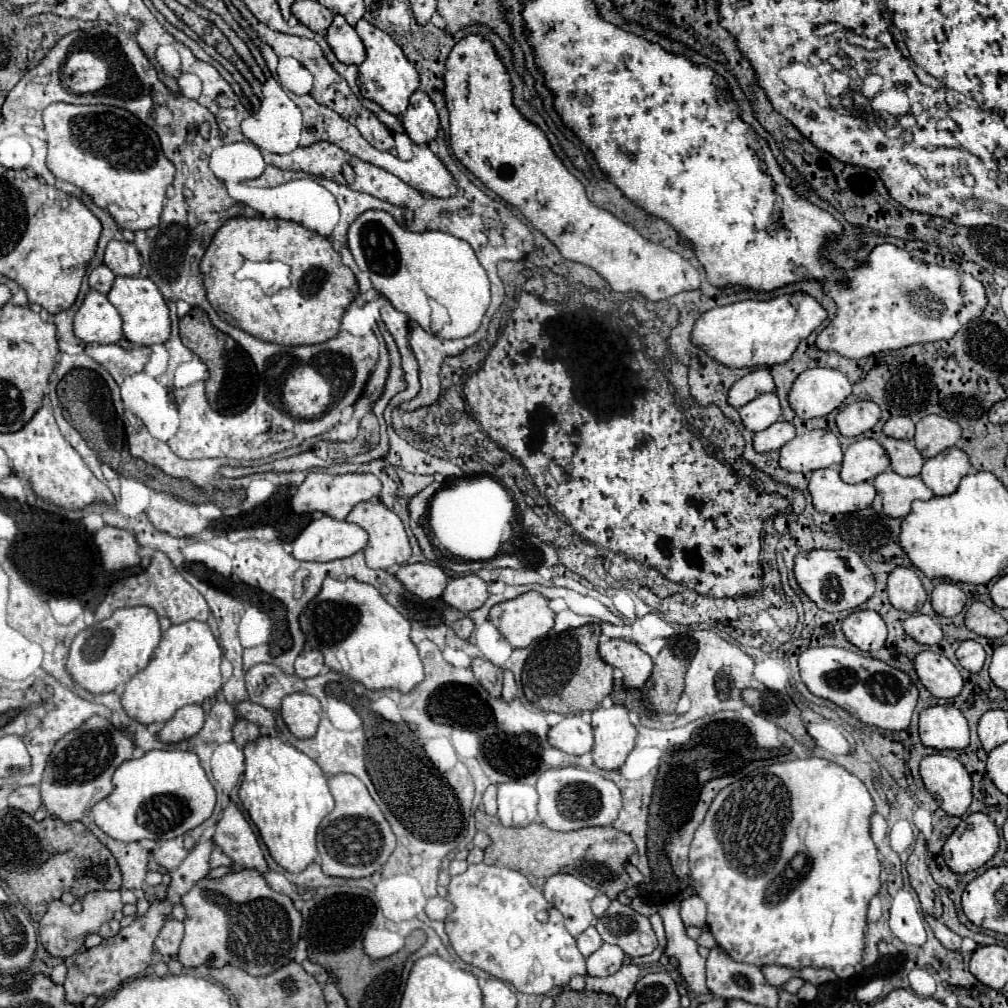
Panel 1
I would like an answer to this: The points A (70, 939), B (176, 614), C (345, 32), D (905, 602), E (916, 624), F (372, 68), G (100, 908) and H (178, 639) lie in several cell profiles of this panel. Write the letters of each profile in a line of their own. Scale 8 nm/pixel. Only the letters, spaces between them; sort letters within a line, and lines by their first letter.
A G
B
C
D
E
F
H

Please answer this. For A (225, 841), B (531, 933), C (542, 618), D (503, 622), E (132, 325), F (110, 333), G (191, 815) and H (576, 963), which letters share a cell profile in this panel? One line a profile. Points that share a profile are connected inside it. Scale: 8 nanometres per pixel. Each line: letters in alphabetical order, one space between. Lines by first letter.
A
B H
C D
E
F
G

